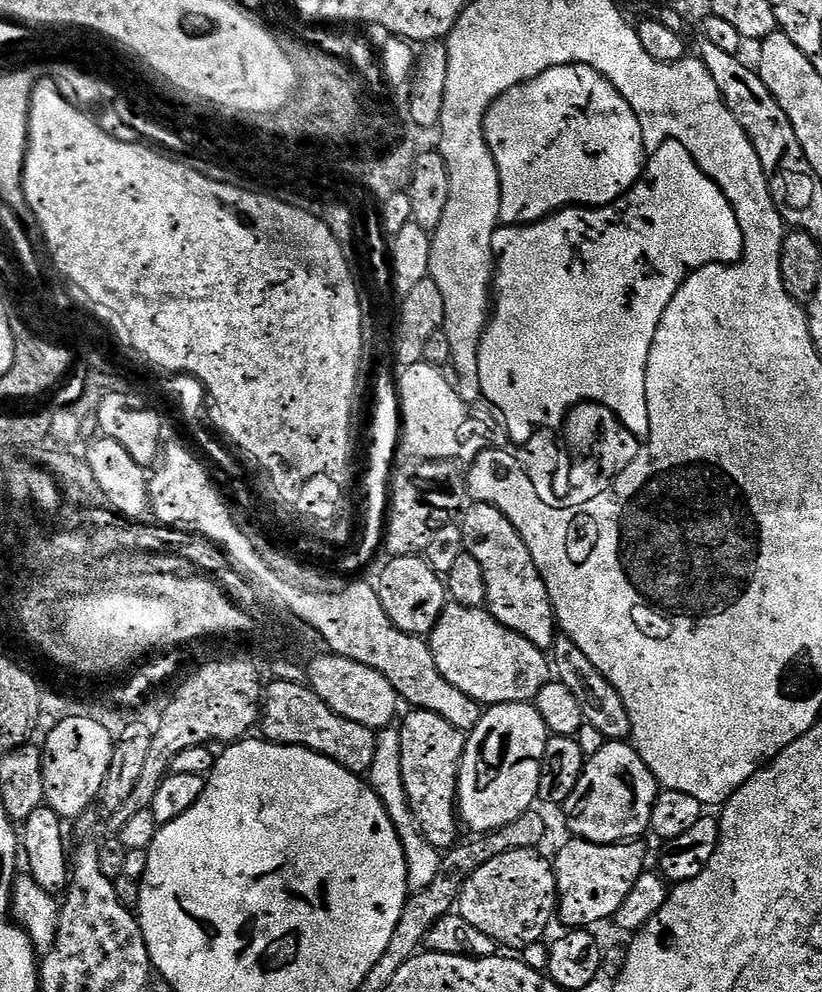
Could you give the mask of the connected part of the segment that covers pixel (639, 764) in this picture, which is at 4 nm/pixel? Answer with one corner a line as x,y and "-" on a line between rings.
610,740
598,750
598,754
587,757
584,777
564,800
566,807
580,812
576,820
581,828
579,839
592,840
596,844
619,844
635,841
651,829
658,781
648,769
643,755
630,745
623,740

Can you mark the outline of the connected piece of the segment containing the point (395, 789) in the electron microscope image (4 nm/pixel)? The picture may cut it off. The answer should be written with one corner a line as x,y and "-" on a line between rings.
389,726
376,732
376,749
374,750
374,762
366,773
372,789
378,794
378,798
384,803
384,808
391,818
396,833
400,835
402,850
406,858
406,874
408,875
409,893
421,892
433,887
438,877
442,874
441,849
430,846
426,838
416,827
416,819
406,798
406,790
402,782
402,754
400,753
399,727

